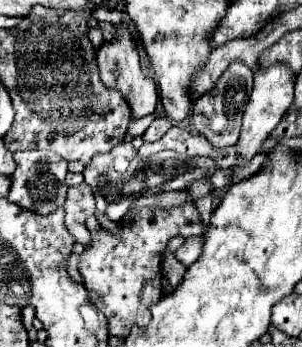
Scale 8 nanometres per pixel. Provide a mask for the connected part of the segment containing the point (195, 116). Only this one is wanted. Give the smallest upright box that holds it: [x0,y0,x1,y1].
[191,63,253,149]

